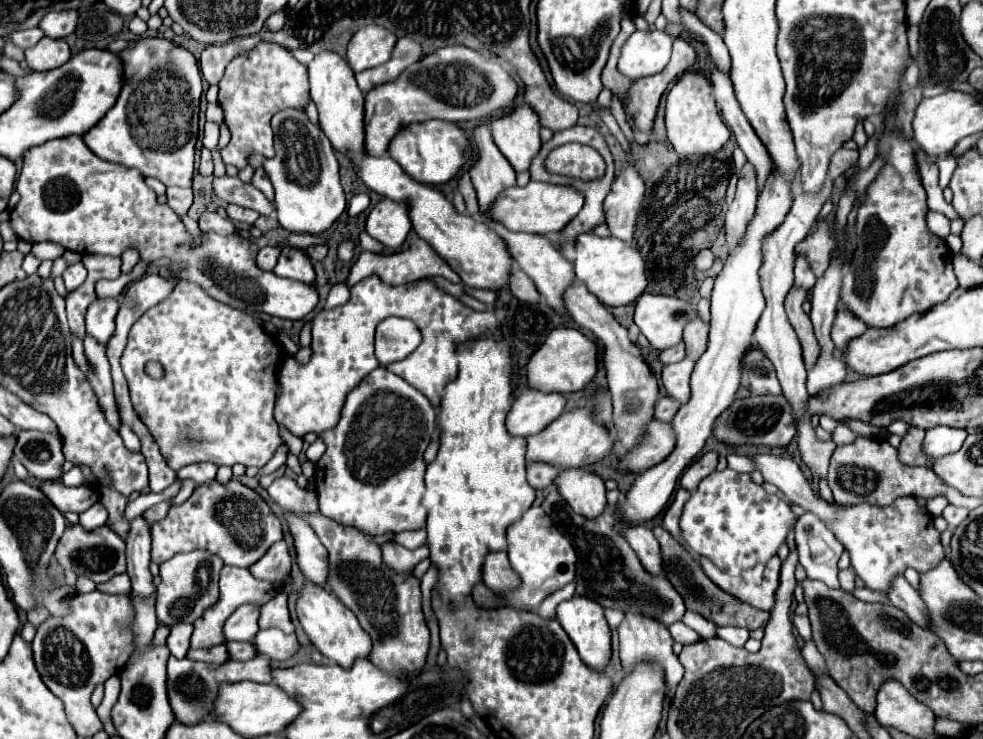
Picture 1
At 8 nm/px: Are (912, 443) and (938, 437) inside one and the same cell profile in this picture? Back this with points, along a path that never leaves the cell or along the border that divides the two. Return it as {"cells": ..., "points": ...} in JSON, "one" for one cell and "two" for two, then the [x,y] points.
{"cells":"two","points":[[925,430],[925,437],[923,438],[922,445],[923,452],[930,459],[933,460]]}

